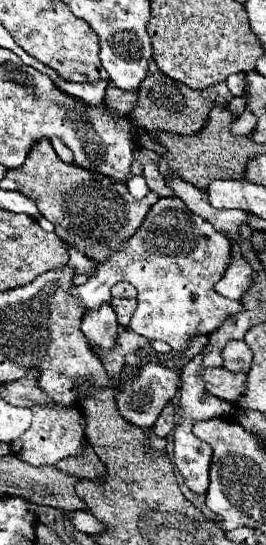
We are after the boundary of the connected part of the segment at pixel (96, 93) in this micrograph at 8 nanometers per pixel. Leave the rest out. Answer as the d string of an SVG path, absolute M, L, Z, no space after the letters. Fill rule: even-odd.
M39 60L33 62L33 66L39 68L39 72L47 74L51 78L51 82L61 90L65 92L67 96L73 96L75 100L87 104L87 106L101 106L103 104L103 96L105 96L105 88L107 88L107 82L83 82L83 84L75 84L75 82L67 82L63 78L59 78L55 74L55 70L51 70L49 66L43 66Z

